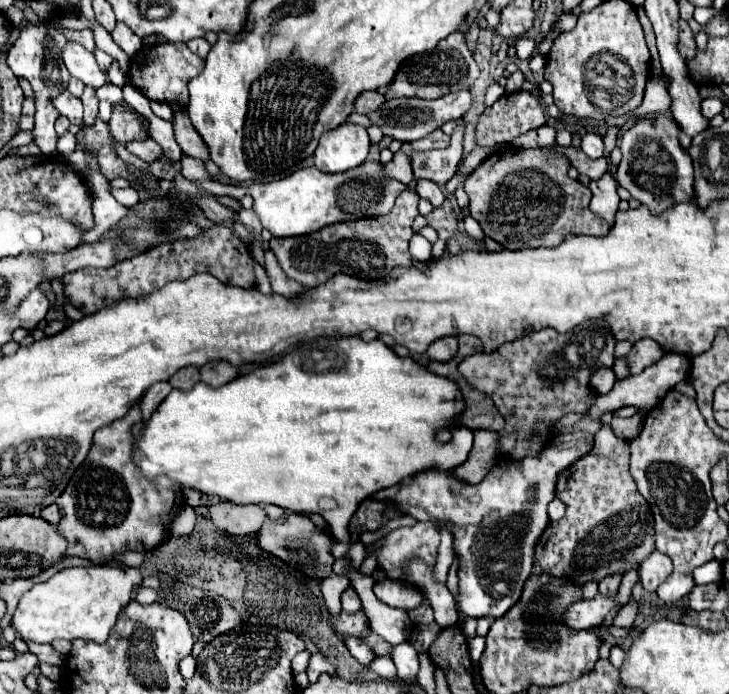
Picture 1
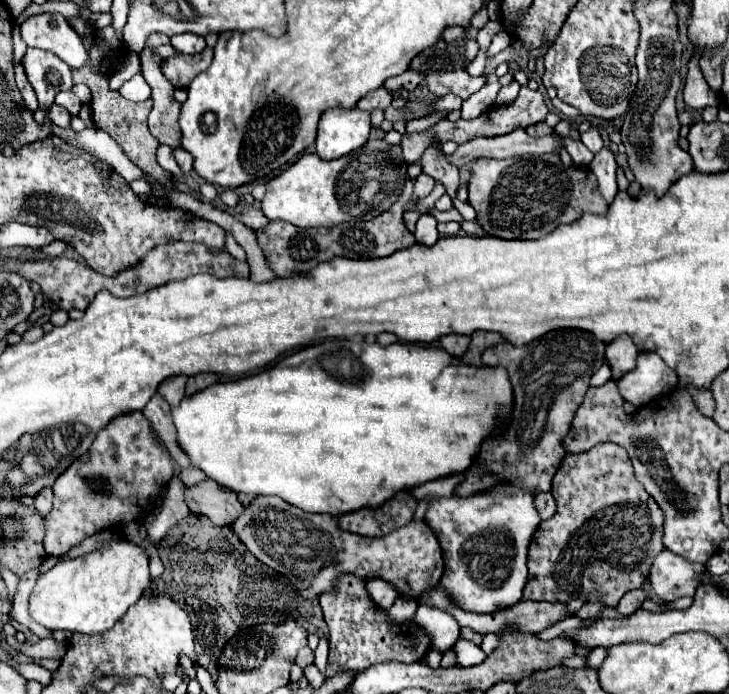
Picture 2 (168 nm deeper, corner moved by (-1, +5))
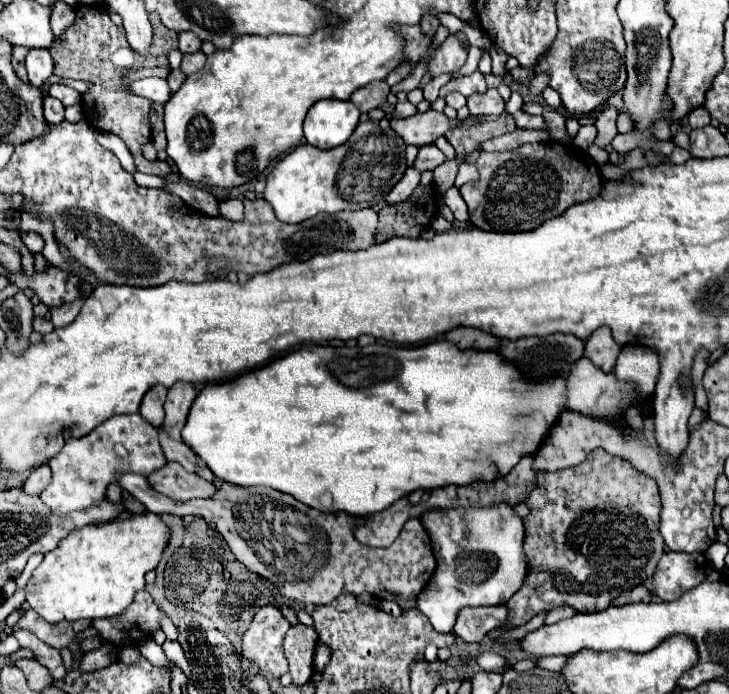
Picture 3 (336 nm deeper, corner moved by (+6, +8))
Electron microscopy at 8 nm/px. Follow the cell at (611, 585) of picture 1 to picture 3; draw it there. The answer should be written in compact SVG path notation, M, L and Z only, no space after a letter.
M568 606L554 608L554 610L550 610L550 612L546 614L546 624L554 624L554 622L564 620L564 618L568 618L568 616L574 616L574 614L576 614L576 610L572 610L572 608L568 608Z

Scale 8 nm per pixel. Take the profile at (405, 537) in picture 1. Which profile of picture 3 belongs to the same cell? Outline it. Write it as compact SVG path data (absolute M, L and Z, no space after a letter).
M120 474L116 482L122 490L144 504L148 512L170 512L176 516L194 514L202 516L206 522L216 522L218 532L224 536L234 556L250 572L270 580L278 588L280 596L296 604L320 606L330 604L340 594L360 596L368 592L380 600L394 600L400 608L410 610L416 608L416 598L436 568L430 538L420 518L408 520L400 536L388 548L372 548L360 544L352 536L352 528L364 524L366 517L312 510L294 500L294 496L266 486L244 488L224 482L212 498L176 502L154 492L140 474Z

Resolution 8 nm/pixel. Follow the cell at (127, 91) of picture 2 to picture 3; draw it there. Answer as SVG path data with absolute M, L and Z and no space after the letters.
M144 78L144 80L136 80L132 84L132 92L138 94L138 96L144 96L148 100L154 100L154 102L160 102L164 104L168 98L170 98L170 88L168 88L168 82L164 78Z

